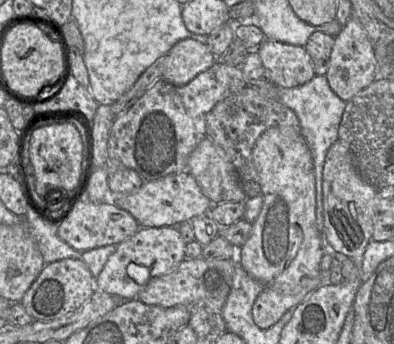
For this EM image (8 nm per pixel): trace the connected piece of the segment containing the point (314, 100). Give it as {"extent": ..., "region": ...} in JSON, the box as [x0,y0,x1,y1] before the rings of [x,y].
{"extent":[277,75,346,238],"region":[[[315,75],[310,81],[300,86],[292,88],[279,87],[277,98],[297,115],[301,125],[301,134],[311,151],[316,187],[316,225],[320,235],[324,238],[323,168],[329,148],[338,139],[338,129],[346,102],[331,89],[325,75]]]}

